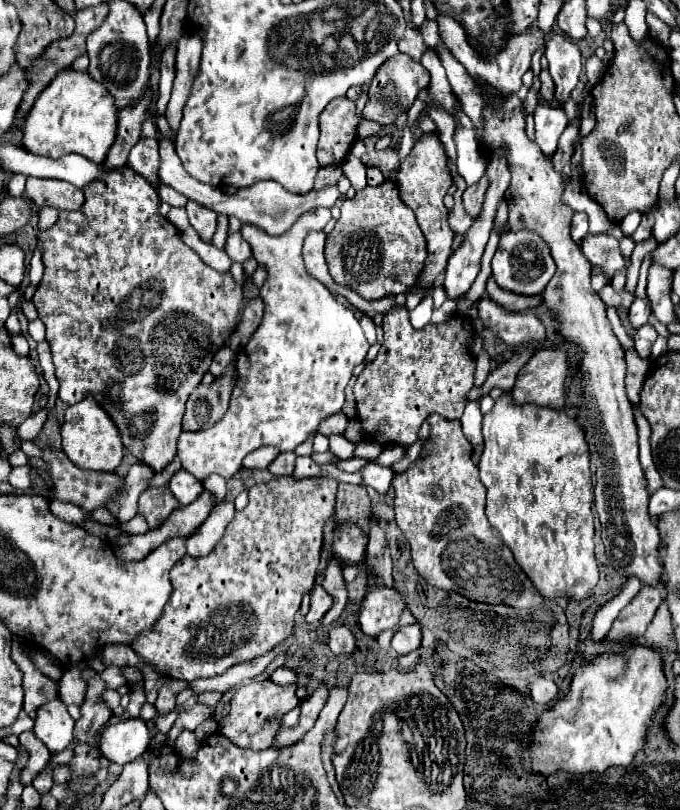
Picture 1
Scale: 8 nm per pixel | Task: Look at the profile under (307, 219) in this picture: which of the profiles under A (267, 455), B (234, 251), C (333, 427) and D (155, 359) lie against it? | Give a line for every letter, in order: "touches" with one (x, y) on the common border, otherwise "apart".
A: touches (256, 449)
B: touches (246, 241)
C: touches (327, 417)
D: touches (177, 445)

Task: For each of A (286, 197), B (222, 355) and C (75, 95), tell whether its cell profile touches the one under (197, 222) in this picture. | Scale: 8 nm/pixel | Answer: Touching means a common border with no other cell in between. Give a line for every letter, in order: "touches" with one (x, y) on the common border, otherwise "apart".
A: touches (203, 206)
B: apart
C: apart

